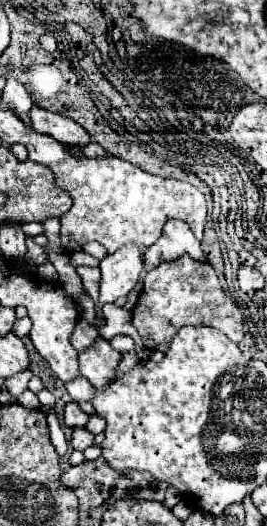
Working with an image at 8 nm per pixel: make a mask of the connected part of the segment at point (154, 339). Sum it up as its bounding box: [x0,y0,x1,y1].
[132,257,244,351]

